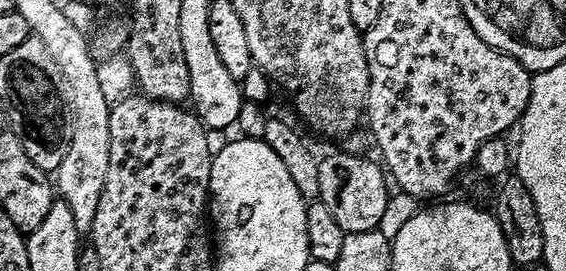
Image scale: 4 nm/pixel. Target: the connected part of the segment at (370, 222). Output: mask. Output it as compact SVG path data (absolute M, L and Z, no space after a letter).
M341 149L333 155L323 156L318 165L319 201L326 205L331 216L349 235L377 230L388 211L389 180L385 168L375 158L367 159L366 156L364 153Z

